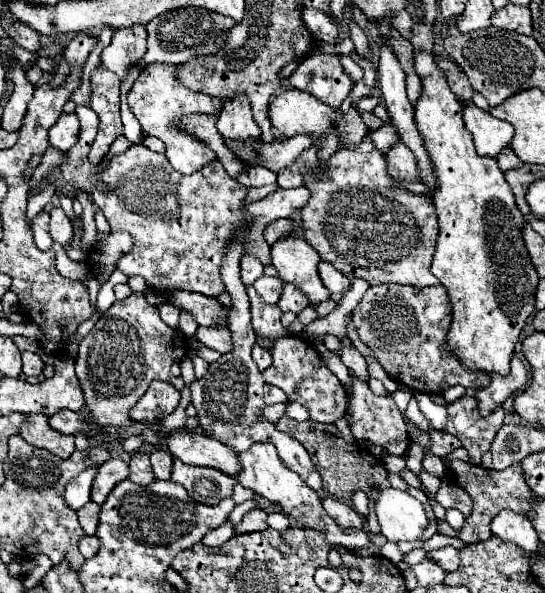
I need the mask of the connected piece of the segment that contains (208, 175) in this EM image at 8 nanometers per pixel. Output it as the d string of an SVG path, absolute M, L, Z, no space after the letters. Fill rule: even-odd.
M78 106L76 116L80 120L78 142L68 152L62 164L62 176L78 190L88 190L94 204L104 212L112 230L124 230L132 234L132 250L120 258L118 270L126 276L142 276L150 288L168 294L170 290L188 290L216 298L224 292L220 280L222 252L236 230L250 218L256 220L248 232L248 254L254 254L264 266L270 264L270 246L264 240L266 224L276 218L288 218L300 210L310 192L308 188L278 188L270 196L242 210L242 202L248 190L230 178L218 160L212 160L202 170L184 176L178 174L164 154L156 154L142 144L134 144L130 150L116 156L106 170L98 174L98 166L88 162L90 142L96 138L98 116L88 106ZM98 180L106 184L106 192L98 188Z

